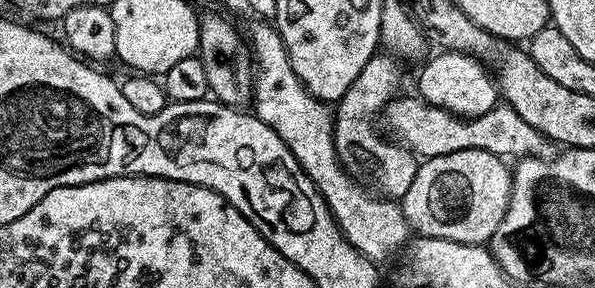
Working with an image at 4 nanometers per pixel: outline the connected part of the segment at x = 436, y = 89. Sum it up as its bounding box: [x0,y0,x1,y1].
[416,50,498,119]

